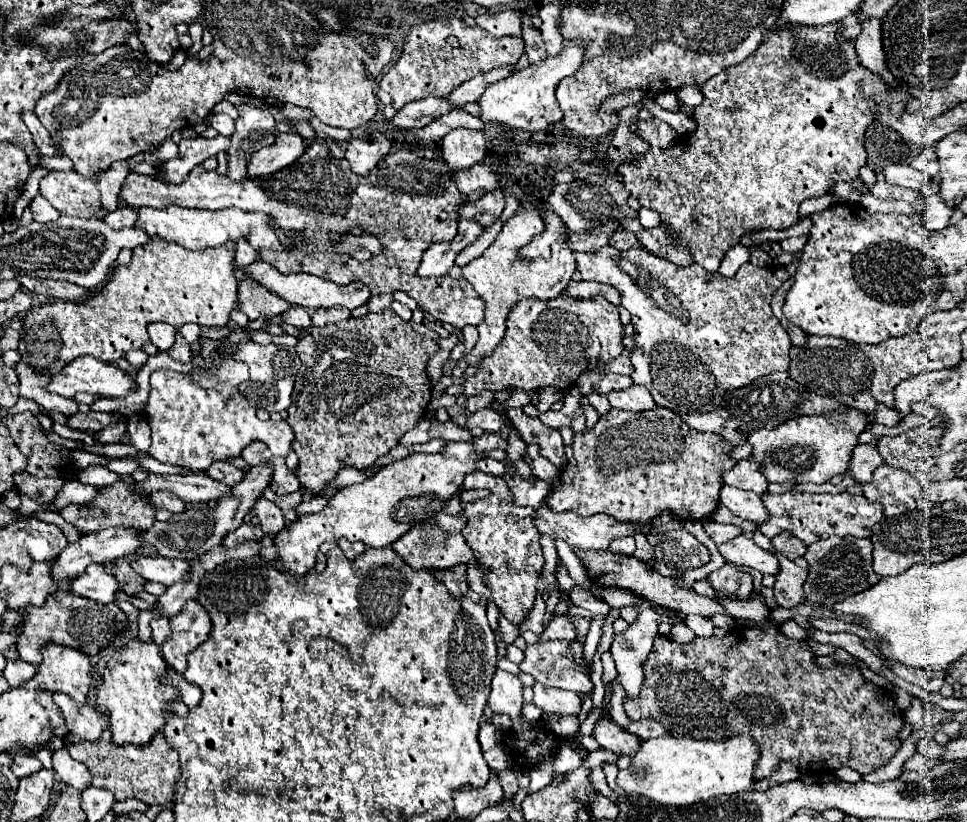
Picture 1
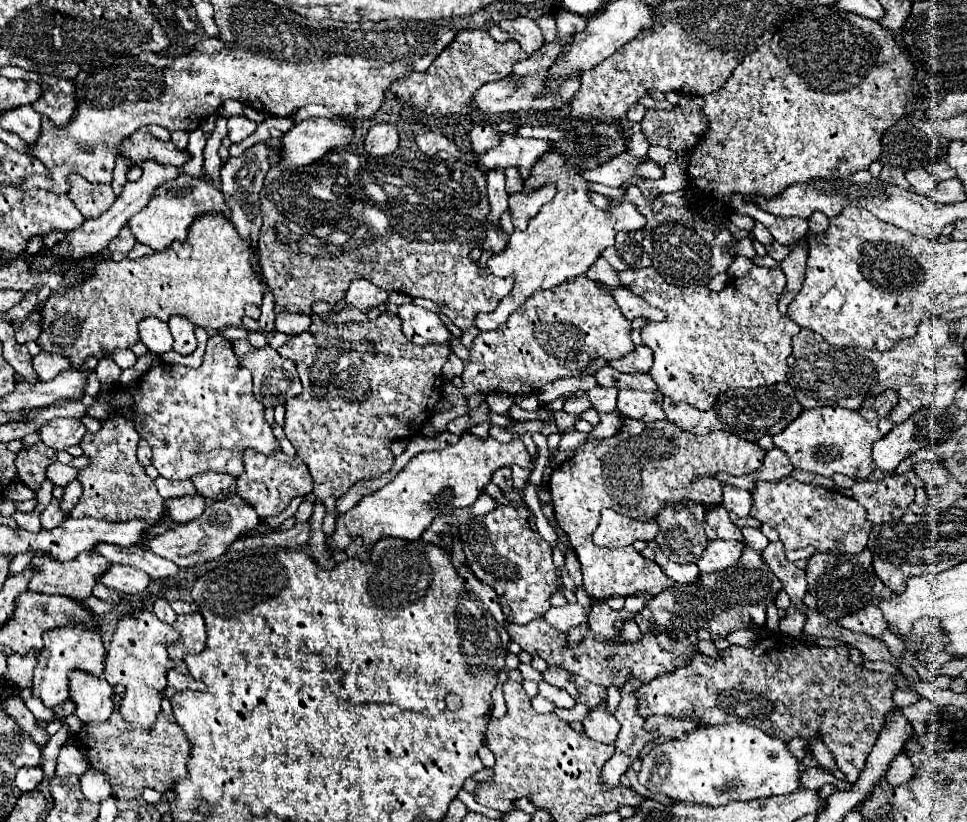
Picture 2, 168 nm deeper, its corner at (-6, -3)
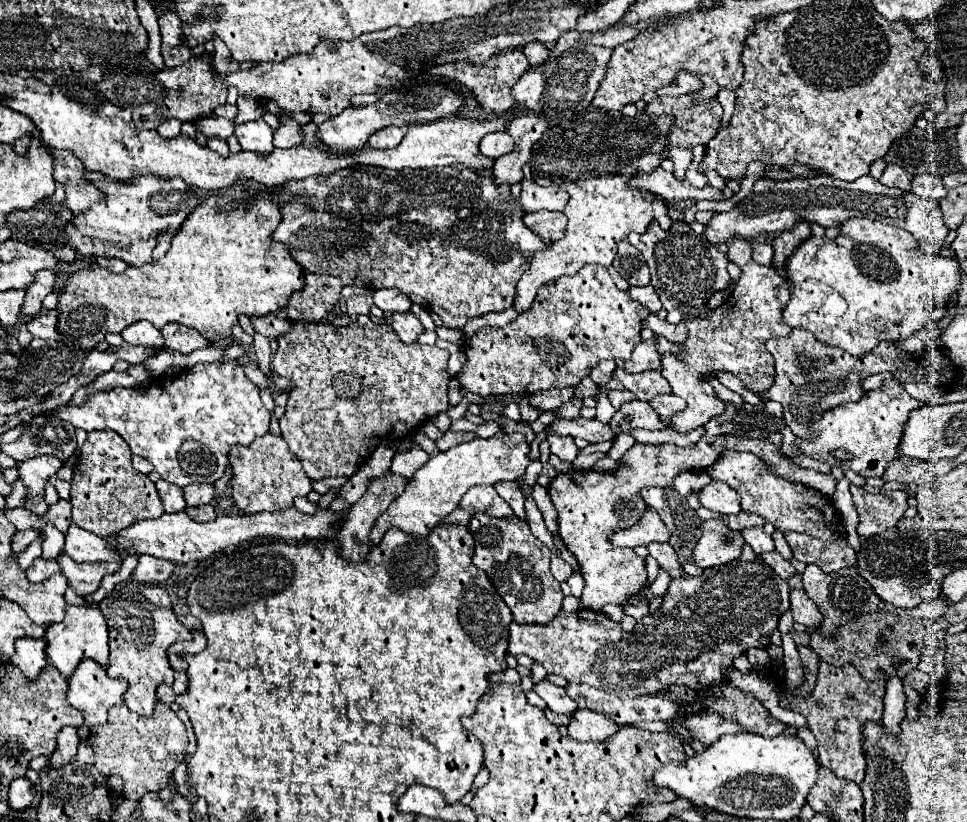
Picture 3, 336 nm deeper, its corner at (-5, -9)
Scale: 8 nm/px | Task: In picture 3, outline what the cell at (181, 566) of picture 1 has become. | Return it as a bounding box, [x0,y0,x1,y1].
[63,524,121,562]

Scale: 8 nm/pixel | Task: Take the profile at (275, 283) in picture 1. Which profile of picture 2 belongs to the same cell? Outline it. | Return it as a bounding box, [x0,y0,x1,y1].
[346,278,390,310]

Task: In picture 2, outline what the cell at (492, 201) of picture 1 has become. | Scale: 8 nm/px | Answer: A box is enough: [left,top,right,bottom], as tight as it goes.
[510,184,556,230]

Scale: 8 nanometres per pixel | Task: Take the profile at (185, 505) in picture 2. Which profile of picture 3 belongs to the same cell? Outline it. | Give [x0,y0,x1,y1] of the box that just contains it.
[185,504,217,522]

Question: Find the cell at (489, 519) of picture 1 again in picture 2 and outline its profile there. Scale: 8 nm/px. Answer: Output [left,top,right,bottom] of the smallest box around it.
[460,504,558,624]

